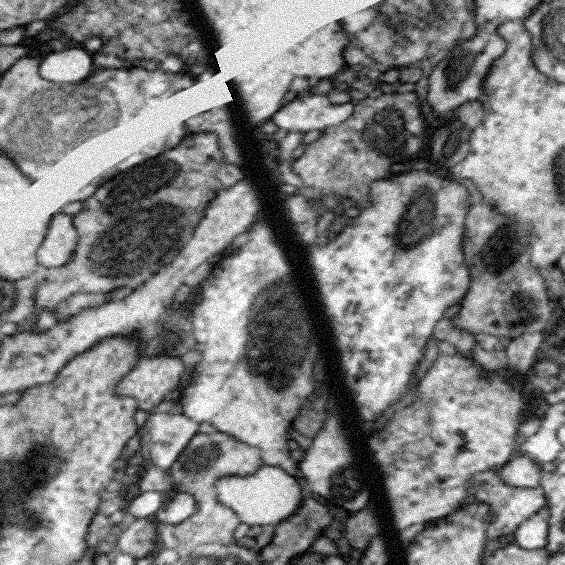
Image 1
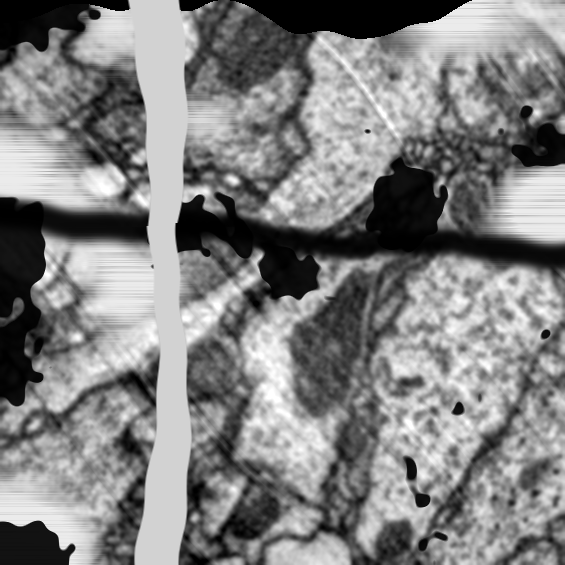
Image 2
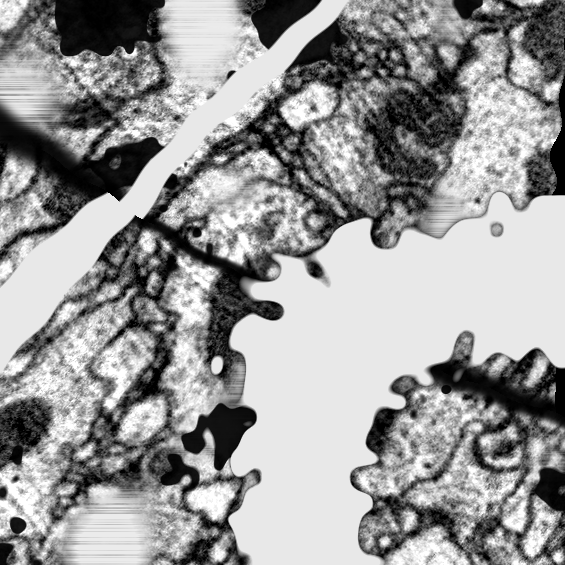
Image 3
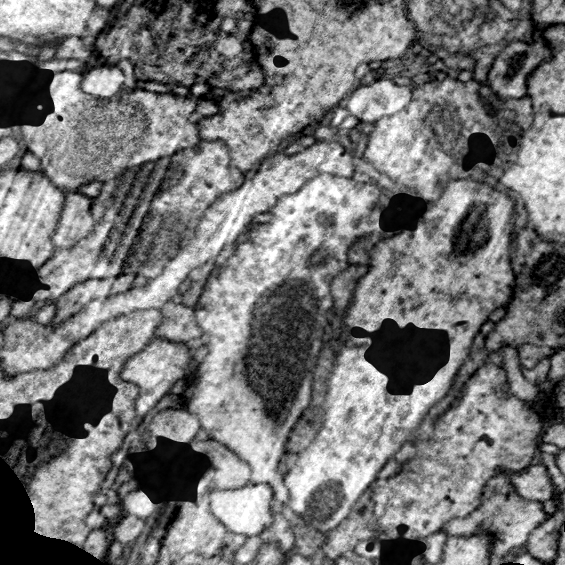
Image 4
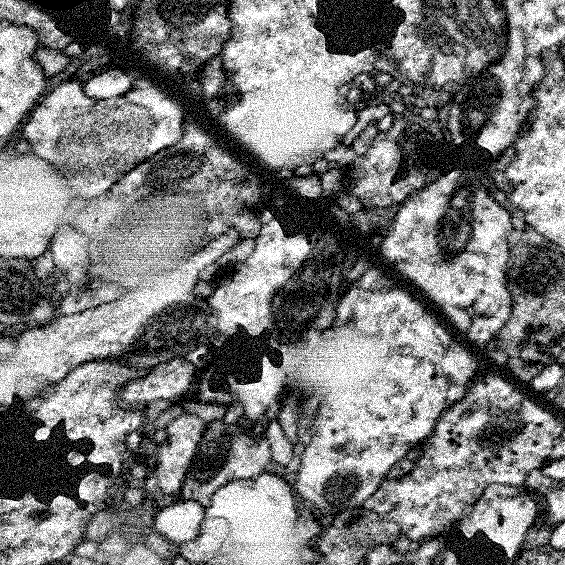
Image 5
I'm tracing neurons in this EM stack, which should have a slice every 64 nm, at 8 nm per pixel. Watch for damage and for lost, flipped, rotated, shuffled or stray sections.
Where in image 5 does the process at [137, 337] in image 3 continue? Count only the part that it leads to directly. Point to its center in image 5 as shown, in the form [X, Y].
[171, 379]

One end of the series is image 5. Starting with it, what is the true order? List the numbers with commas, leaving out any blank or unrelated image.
5, 2, 1, 4, 3

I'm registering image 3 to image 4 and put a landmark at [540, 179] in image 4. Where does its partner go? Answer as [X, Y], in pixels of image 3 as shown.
[473, 179]

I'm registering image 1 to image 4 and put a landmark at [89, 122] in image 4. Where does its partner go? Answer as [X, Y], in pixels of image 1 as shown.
[54, 108]

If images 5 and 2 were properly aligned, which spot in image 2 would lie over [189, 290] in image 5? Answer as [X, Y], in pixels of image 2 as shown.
[217, 322]

